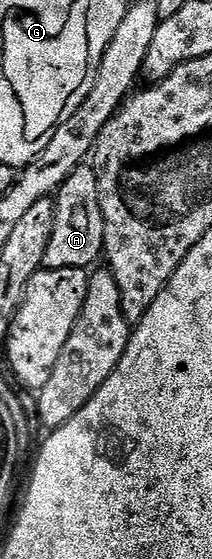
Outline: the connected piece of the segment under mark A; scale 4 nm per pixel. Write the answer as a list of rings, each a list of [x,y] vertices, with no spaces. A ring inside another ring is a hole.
[[[81,166],[73,170],[73,174],[69,174],[69,178],[61,185],[57,193],[53,238],[49,238],[49,250],[45,250],[43,267],[53,270],[90,269],[92,267],[90,264],[98,256],[100,259],[104,255],[103,235],[106,225],[101,214],[98,171],[91,166]]]

